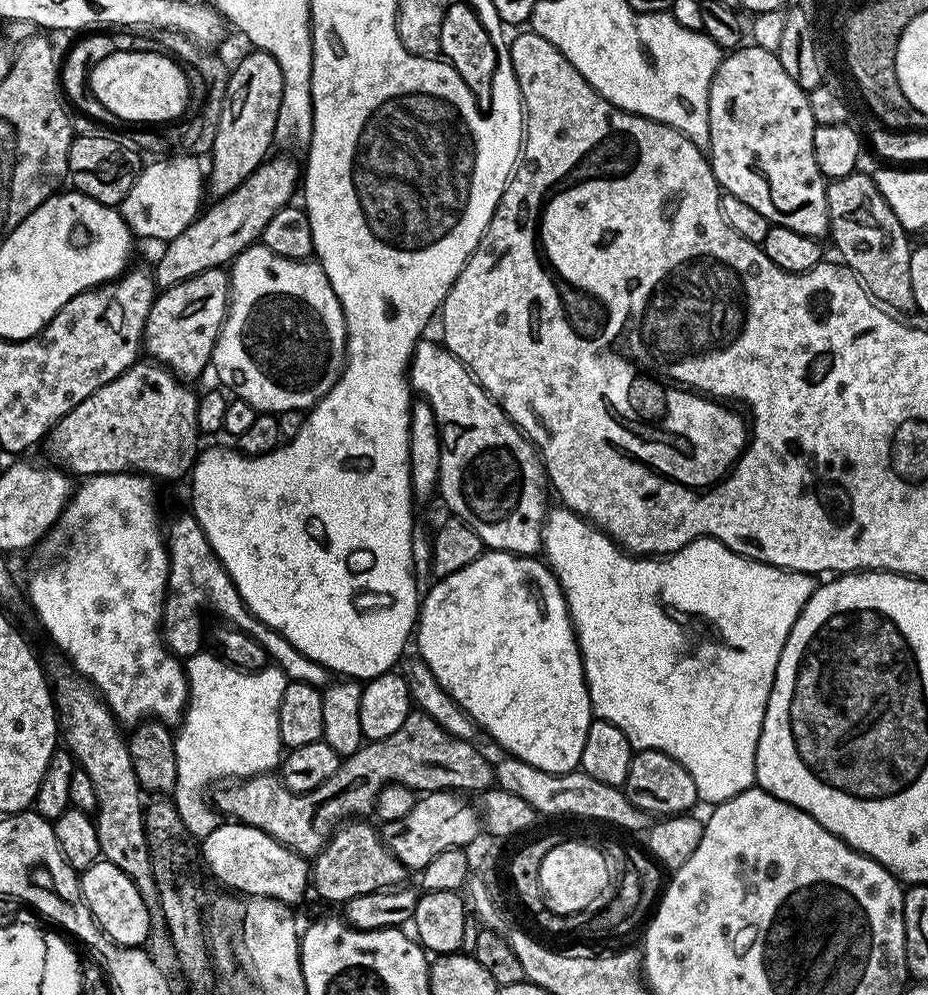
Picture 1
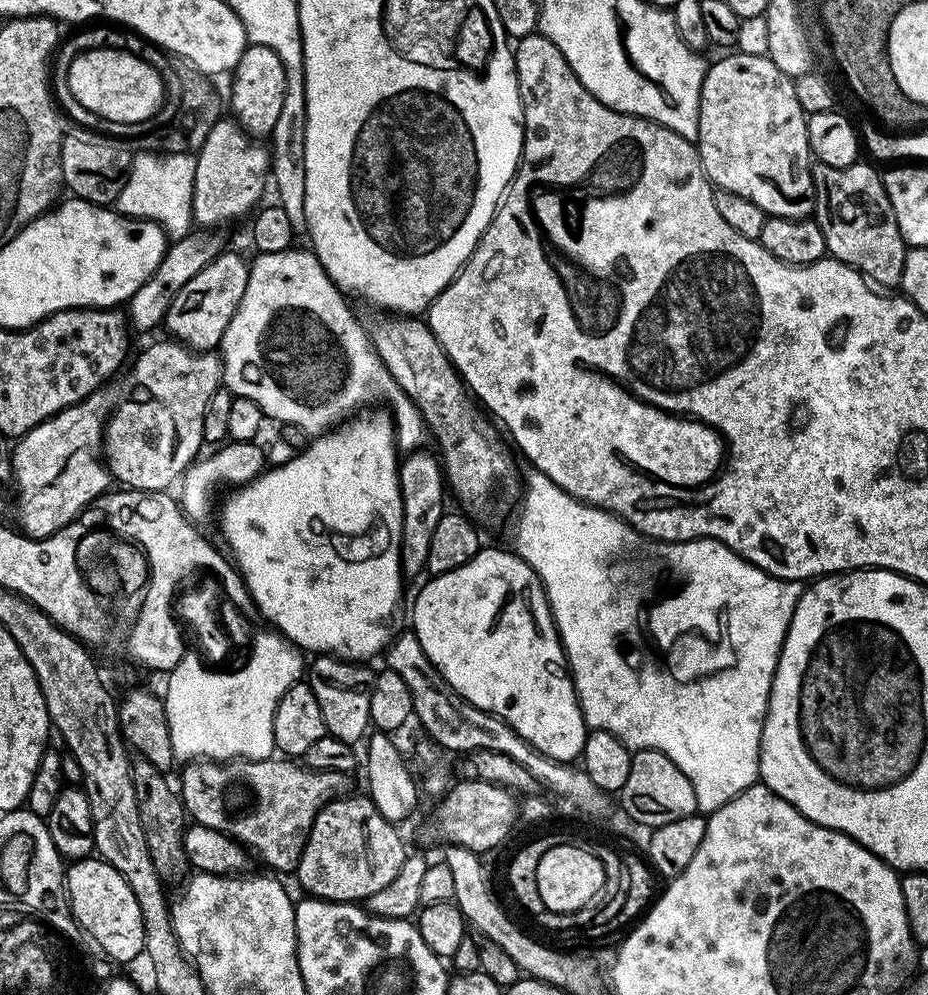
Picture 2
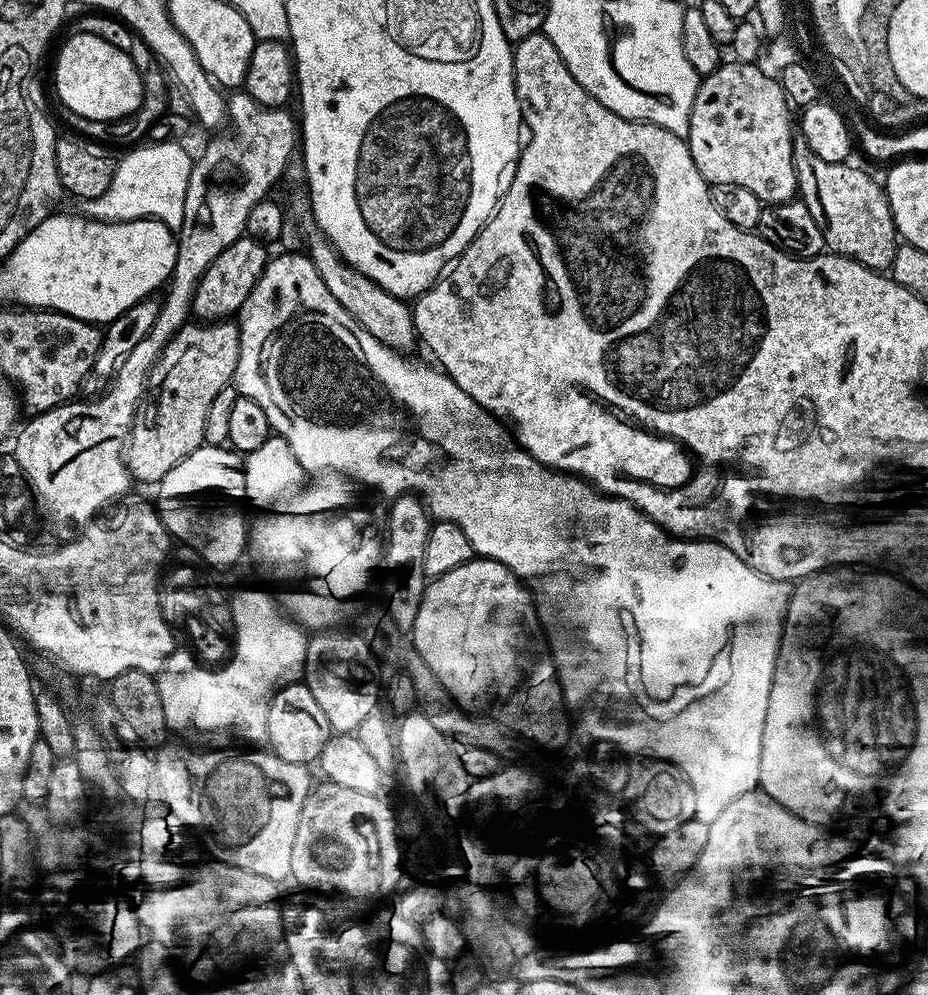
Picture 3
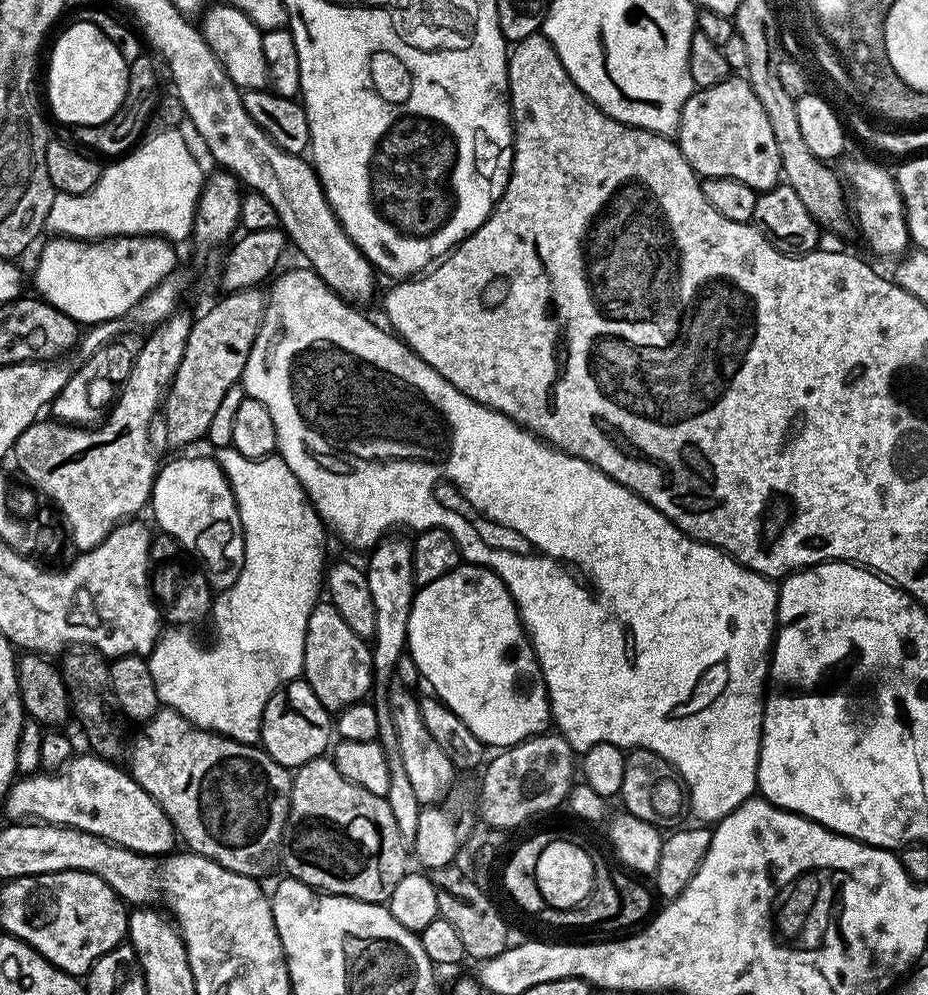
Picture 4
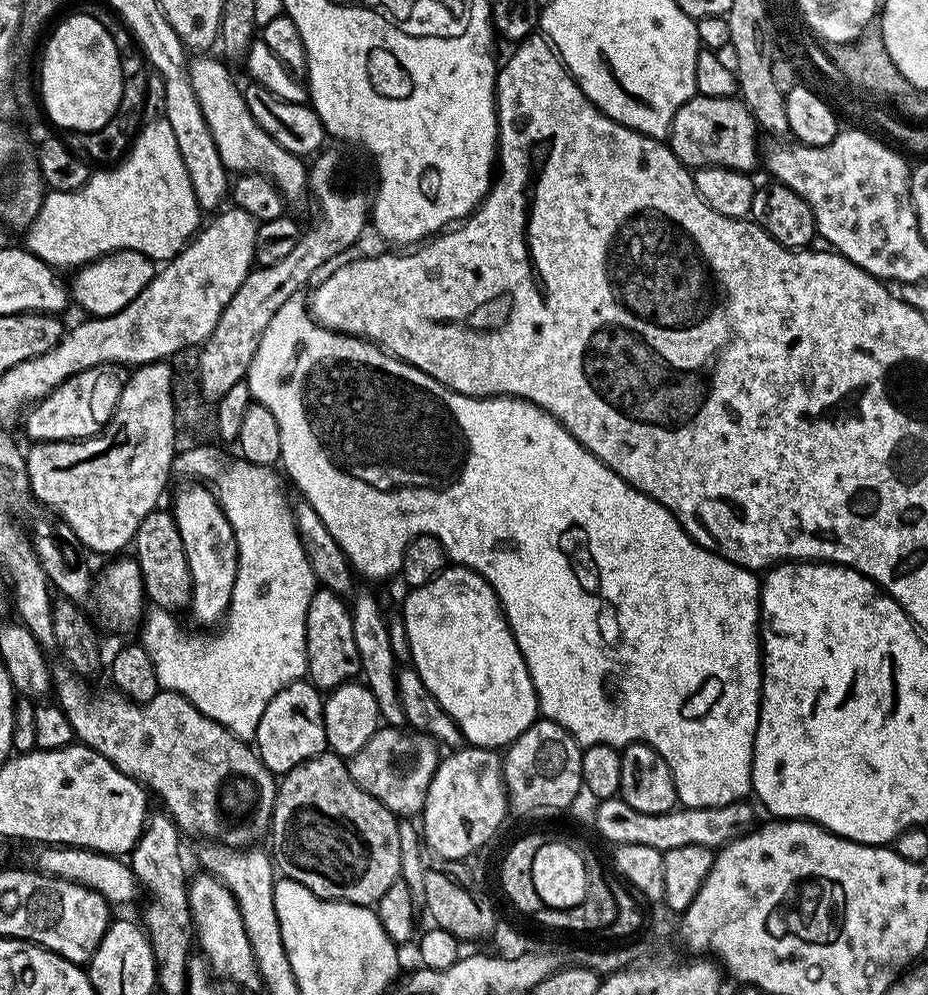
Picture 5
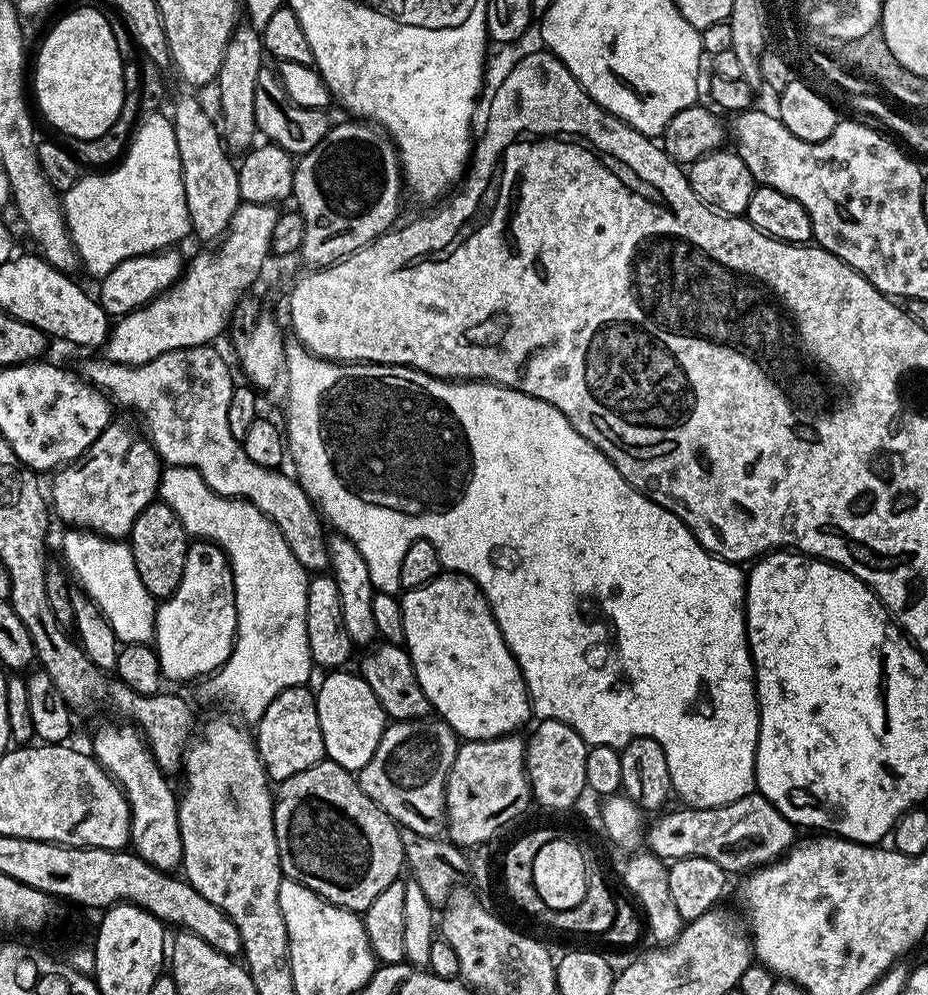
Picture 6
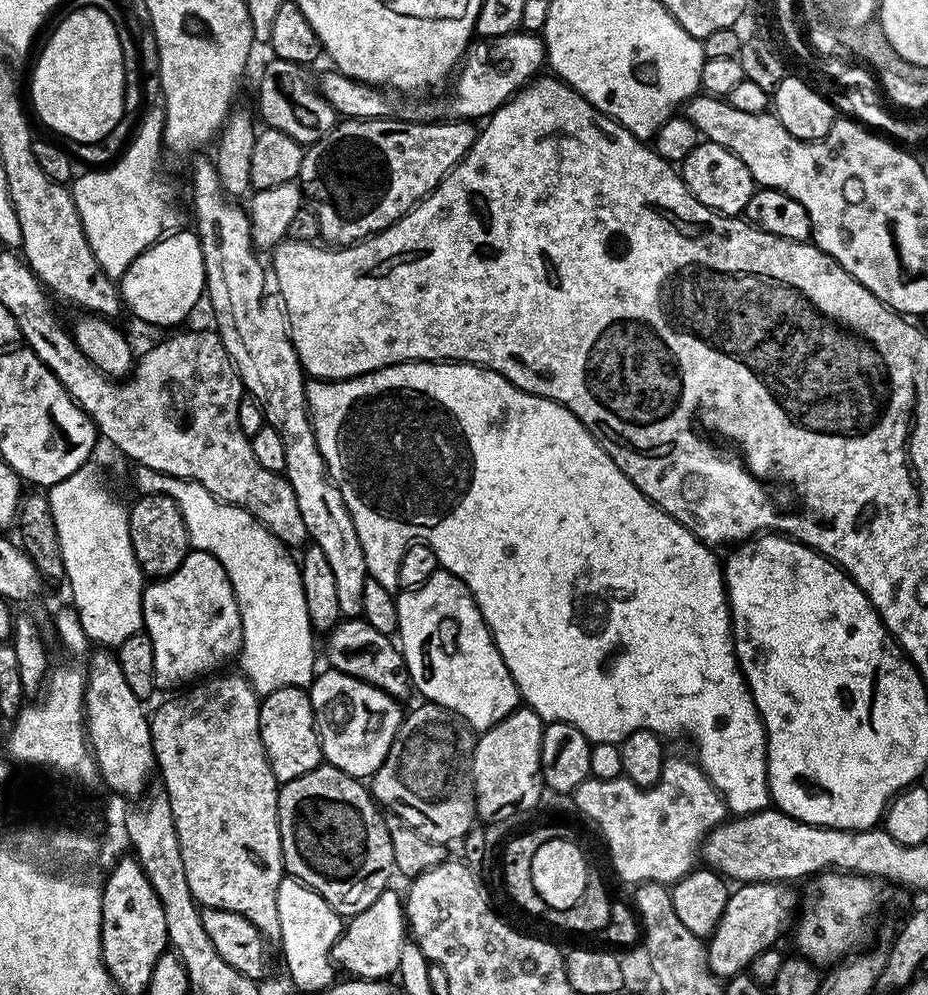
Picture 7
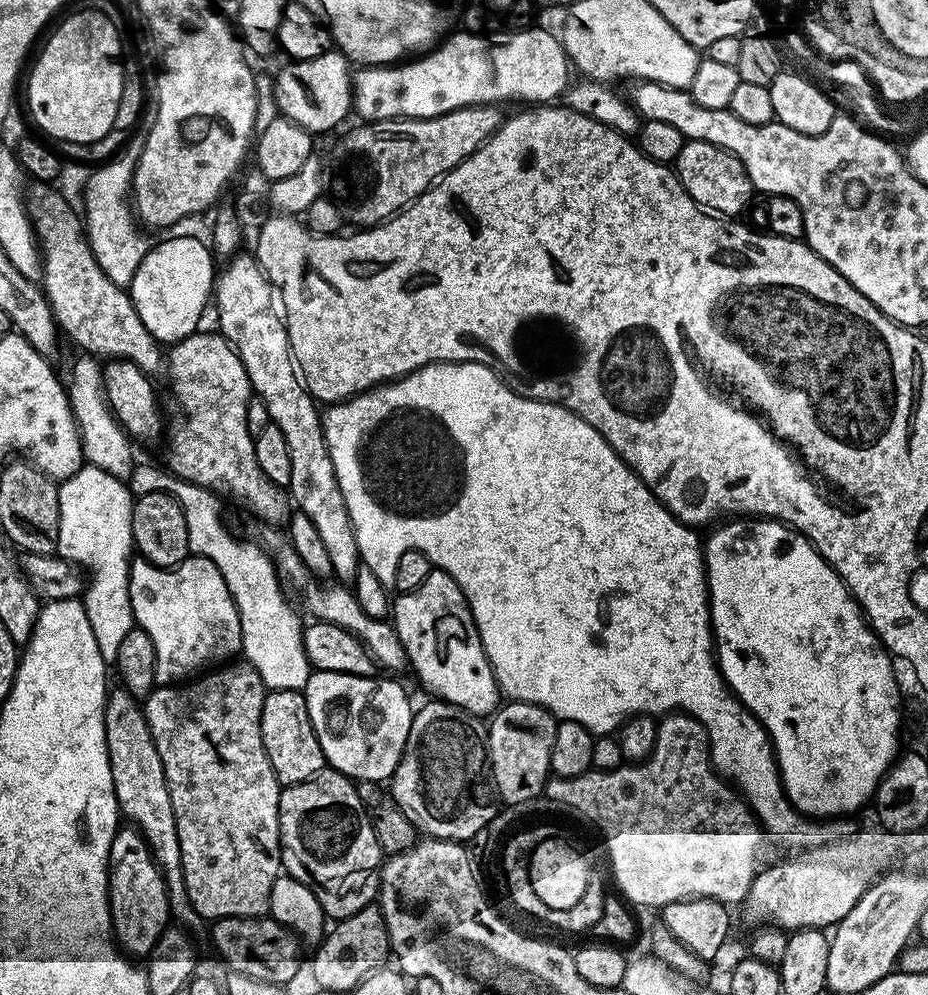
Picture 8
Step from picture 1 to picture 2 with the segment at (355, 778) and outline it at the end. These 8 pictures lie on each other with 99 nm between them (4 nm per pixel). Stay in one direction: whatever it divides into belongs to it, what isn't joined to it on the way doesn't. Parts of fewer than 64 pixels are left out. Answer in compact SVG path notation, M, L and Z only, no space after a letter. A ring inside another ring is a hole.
M200 758L183 768L178 791L185 813L195 823L240 841L277 873L295 873L316 815L330 801L353 791L345 773L317 772L292 758L227 762Z

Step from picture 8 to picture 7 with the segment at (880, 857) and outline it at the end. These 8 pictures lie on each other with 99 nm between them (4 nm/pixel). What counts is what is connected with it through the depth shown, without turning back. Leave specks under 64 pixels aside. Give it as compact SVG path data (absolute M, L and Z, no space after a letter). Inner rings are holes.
M784 882L741 883L729 891L726 910L722 910L718 926L706 940L708 969L714 975L718 978L741 975L755 956L777 943L796 904L796 896L788 888L791 887Z

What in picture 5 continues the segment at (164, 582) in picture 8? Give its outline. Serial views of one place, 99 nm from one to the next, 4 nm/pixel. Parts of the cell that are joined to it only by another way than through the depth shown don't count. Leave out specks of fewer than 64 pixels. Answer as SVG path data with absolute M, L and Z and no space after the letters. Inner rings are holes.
M200 482L189 483L189 488L184 488L176 496L176 505L170 508L172 517L176 520L178 534L182 534L182 546L186 546L186 554L190 562L190 574L192 575L192 603L190 613L200 624L219 625L229 611L232 603L232 587L236 581L236 571L240 555L236 545L236 535L230 526L230 522L223 512L223 508L217 500L217 493L211 487Z

